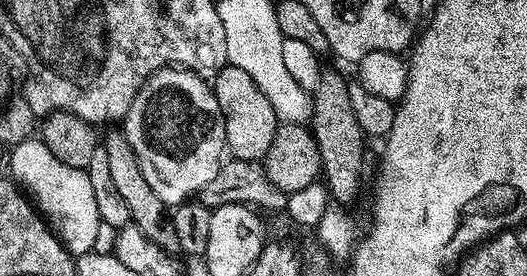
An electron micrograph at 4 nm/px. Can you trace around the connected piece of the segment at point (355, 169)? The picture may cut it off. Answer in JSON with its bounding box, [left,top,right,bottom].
[310,70,366,204]

